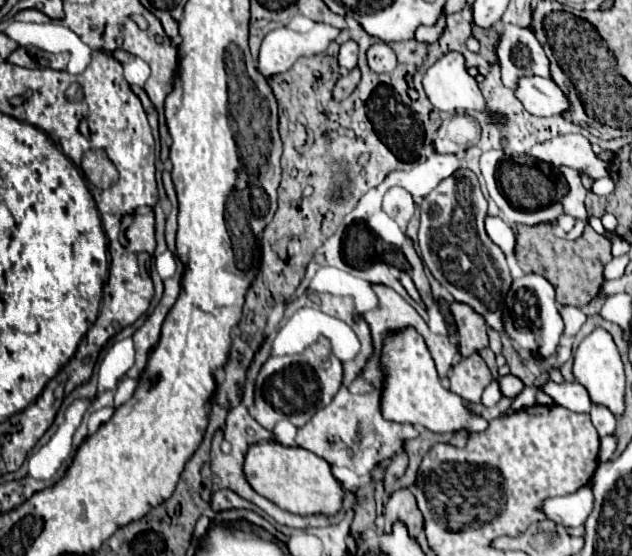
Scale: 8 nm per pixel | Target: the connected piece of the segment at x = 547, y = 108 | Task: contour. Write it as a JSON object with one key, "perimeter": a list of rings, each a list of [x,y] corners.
{"perimeter":[[[529,75],[517,79],[515,95],[529,113],[539,117],[561,115],[563,111],[569,109],[569,103],[561,89],[551,79],[545,77]]]}

